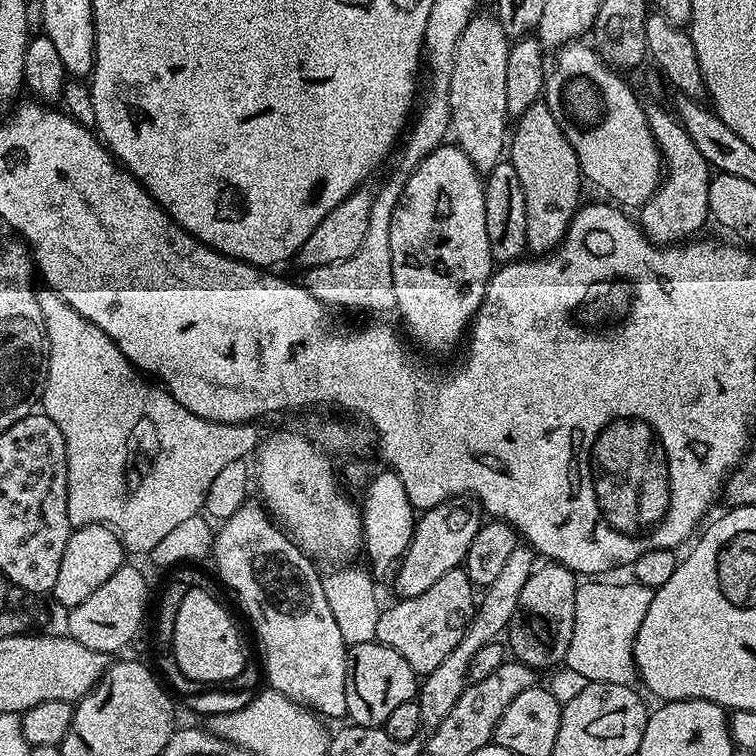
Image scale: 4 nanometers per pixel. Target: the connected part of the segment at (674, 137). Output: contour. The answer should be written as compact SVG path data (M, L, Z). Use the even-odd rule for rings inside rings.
M648 102L644 104L644 113L650 134L654 134L654 142L660 151L662 179L652 197L639 209L638 223L652 243L667 246L695 237L699 233L696 231L704 223L709 223L710 169L706 158L702 158L698 146L694 146L694 141L690 139L690 134L686 134L669 109L667 112L662 105Z

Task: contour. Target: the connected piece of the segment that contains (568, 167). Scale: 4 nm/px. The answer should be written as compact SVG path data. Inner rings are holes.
M538 102L515 117L514 127L510 132L510 163L514 166L514 170L518 170L518 179L522 181L522 194L526 198L527 251L532 254L547 254L563 242L568 227L572 224L572 218L582 204L580 163L574 154L574 146L570 146L570 142L562 134L562 126L558 126L547 104Z

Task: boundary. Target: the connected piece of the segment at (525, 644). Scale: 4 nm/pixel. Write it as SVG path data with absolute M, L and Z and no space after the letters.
M551 562L537 563L522 594L518 597L518 610L506 629L507 647L519 663L537 670L563 665L572 651L574 634L574 598L578 587L577 573L566 566Z

